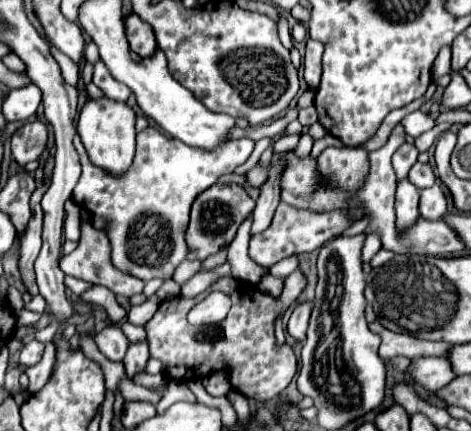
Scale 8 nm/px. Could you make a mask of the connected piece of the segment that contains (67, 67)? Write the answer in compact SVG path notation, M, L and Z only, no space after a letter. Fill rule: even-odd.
M48 41L48 47L52 49L52 57L56 59L56 63L60 65L60 71L62 71L62 75L64 75L64 79L66 79L66 83L76 83L78 85L78 81L80 81L80 69L76 69L76 65L70 61L70 57L66 57L64 53L60 53L50 41ZM72 75L74 75L74 79L78 79L78 81L70 81L72 79Z

